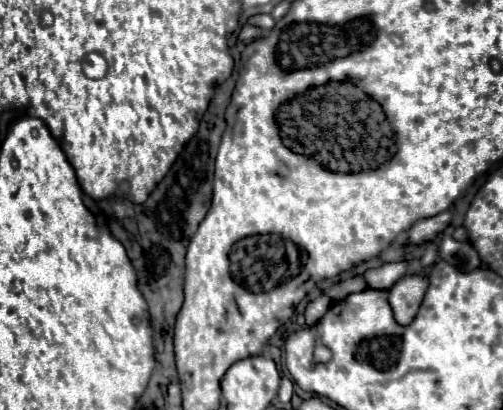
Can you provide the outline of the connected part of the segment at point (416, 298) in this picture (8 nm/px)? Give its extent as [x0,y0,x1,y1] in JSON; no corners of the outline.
[389,275,429,325]

